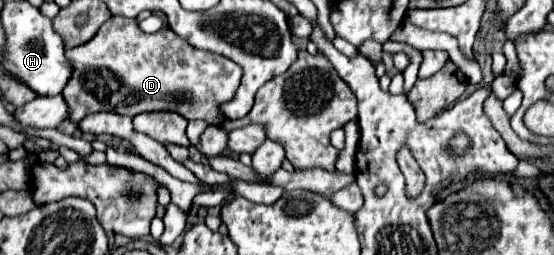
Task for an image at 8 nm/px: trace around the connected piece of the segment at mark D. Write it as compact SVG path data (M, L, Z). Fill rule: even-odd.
M111 17L109 21L103 23L99 33L91 41L75 49L67 49L65 57L73 73L61 95L69 109L69 121L73 123L79 123L83 117L97 111L123 113L129 117L147 111L175 111L185 119L203 119L209 125L211 123L215 125L223 121L223 115L219 113L219 105L235 95L235 89L239 87L241 81L239 65L229 61L227 57L191 47L171 29L161 29L157 33L143 33L137 29L135 19L125 19L125 17Z

